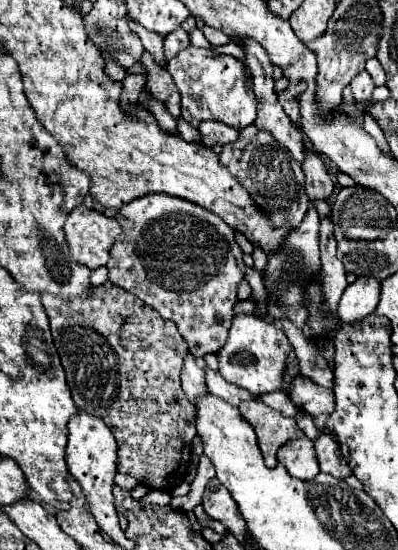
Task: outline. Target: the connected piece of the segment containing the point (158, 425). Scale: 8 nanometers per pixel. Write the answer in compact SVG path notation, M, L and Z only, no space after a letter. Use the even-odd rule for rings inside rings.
M106 281L104 285L94 289L92 297L86 299L74 299L72 303L62 301L60 297L54 297L50 293L42 293L42 303L46 307L46 313L50 317L50 329L52 329L52 337L54 337L54 345L58 349L62 367L66 371L66 381L72 393L72 399L76 403L78 409L84 409L86 413L92 413L96 417L102 417L106 421L106 425L112 429L116 443L118 443L118 471L120 473L128 473L132 477L136 477L140 483L144 483L150 489L174 489L176 485L180 485L188 473L188 463L191 461L192 440L196 433L196 409L194 405L188 401L188 397L184 395L182 387L180 387L180 373L182 373L182 365L184 365L184 357L188 355L188 345L184 341L184 337L178 333L176 325L172 321L162 319L150 305L144 305L144 301L140 301L136 295L128 293L126 289L120 289L118 285L112 285L110 281Z

